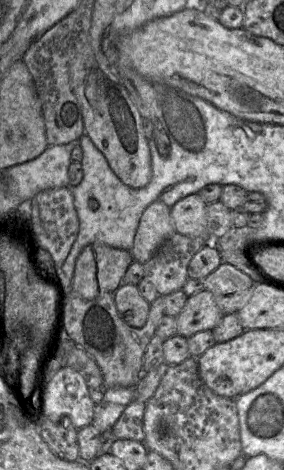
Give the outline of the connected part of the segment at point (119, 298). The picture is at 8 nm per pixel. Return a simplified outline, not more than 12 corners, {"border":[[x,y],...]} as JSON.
{"border":[[137,285],[114,292],[121,318],[133,328],[146,324],[151,304]]}

